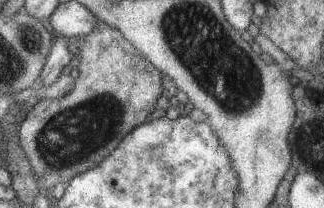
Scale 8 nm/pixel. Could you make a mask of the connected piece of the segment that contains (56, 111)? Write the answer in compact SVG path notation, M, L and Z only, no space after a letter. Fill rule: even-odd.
M97 21L94 29L79 37L79 76L71 92L58 99L41 99L26 114L18 130L25 156L31 163L36 180L51 190L59 182L69 182L78 174L95 168L119 146L120 140L136 126L147 121L162 95L162 72L149 62L114 26Z

